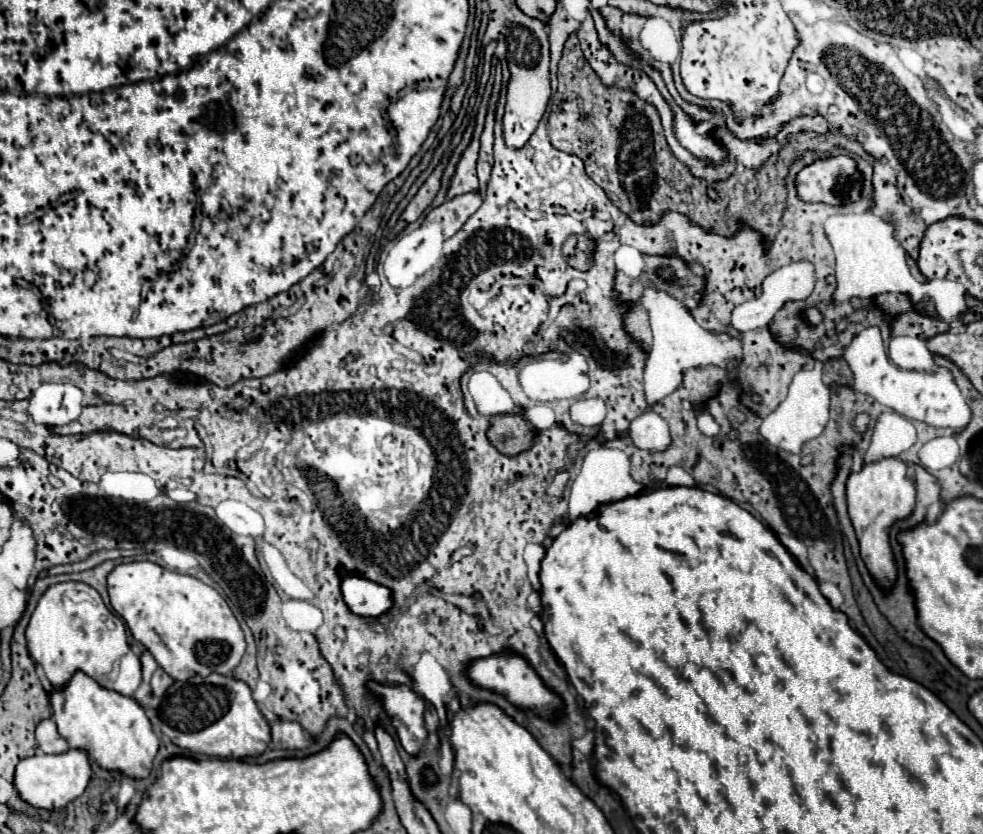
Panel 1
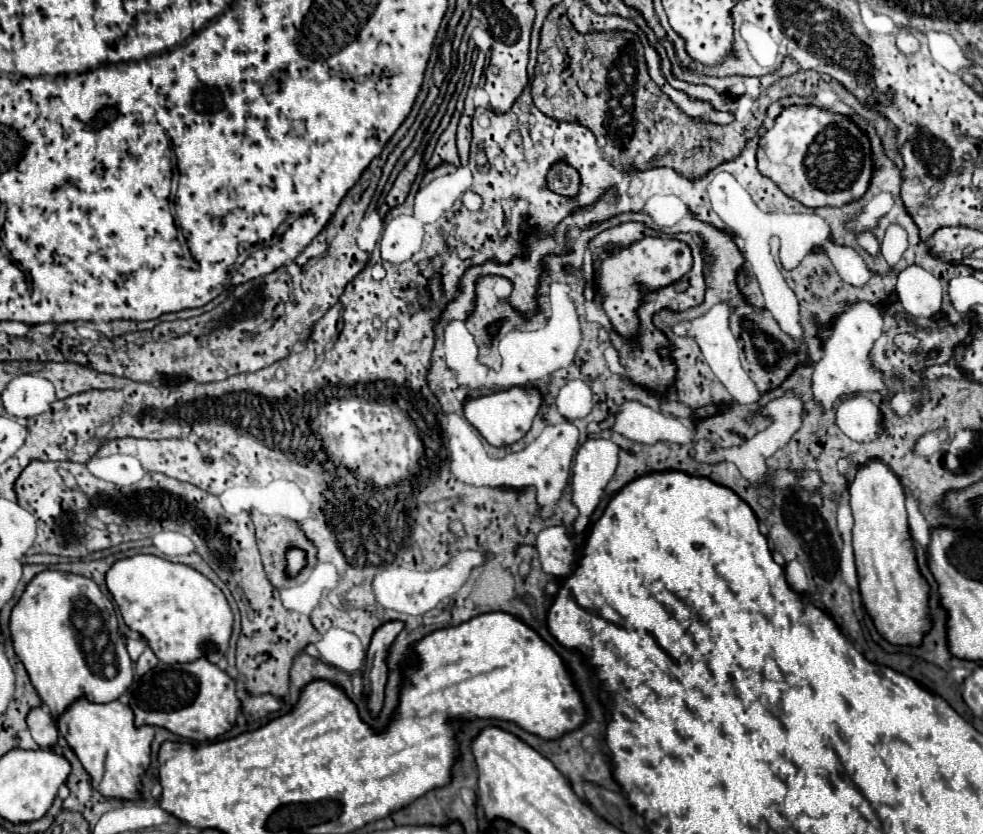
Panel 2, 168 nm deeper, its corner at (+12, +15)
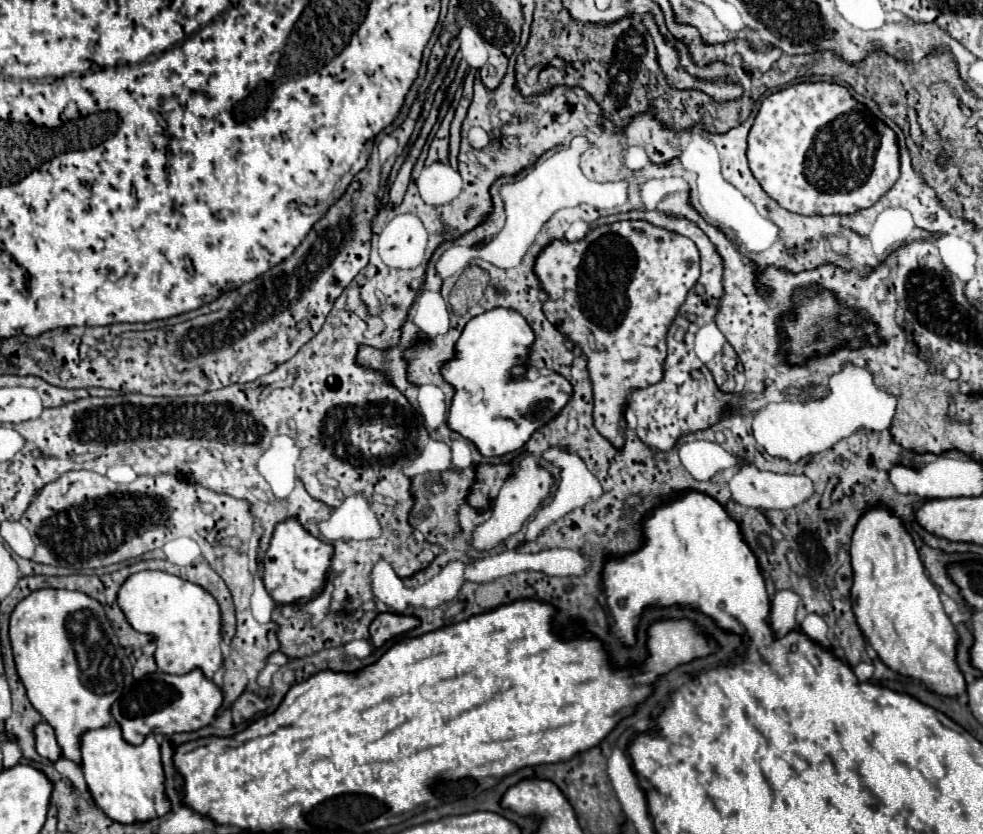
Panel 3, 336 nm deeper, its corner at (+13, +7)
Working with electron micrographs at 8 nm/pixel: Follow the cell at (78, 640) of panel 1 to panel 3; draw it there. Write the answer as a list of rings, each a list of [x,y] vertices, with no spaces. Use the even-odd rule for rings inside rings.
[[[54,588],[32,592],[10,616],[10,640],[30,702],[54,728],[64,758],[80,766],[82,734],[112,724],[110,704],[134,682],[132,664],[120,648],[102,604],[82,592]]]

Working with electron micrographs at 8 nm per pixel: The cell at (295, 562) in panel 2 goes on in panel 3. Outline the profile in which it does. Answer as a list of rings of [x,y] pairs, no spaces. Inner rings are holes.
[[[296,516],[286,518],[276,524],[270,546],[264,554],[264,588],[276,604],[296,604],[298,600],[312,600],[326,584],[334,548],[312,536]]]

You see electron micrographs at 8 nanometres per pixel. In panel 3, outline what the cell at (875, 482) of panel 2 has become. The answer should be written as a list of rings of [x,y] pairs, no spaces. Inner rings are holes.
[[[872,508],[852,536],[852,610],[860,632],[868,638],[880,660],[894,672],[920,680],[928,690],[956,698],[966,692],[964,676],[956,664],[958,634],[944,612],[936,586],[928,580],[916,546],[892,512]]]

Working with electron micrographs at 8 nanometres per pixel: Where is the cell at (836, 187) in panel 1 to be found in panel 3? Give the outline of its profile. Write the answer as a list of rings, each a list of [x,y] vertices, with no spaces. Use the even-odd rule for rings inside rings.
[[[798,82],[760,104],[748,134],[748,166],[752,176],[786,210],[798,214],[852,214],[872,206],[900,176],[898,138],[890,126],[856,102],[850,90],[834,82]]]

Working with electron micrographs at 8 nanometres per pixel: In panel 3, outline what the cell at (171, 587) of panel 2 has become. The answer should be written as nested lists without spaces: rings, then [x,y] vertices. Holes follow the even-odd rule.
[[[138,572],[130,576],[118,592],[118,604],[130,624],[156,638],[156,664],[166,674],[186,674],[200,668],[212,680],[222,666],[220,650],[220,608],[218,602],[198,584],[190,584],[168,572]]]

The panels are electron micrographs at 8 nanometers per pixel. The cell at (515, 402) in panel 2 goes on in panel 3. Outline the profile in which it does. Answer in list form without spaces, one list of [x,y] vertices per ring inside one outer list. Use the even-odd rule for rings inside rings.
[[[494,308],[490,312],[474,316],[464,326],[458,342],[454,344],[454,356],[440,366],[442,378],[454,388],[454,398],[450,404],[446,424],[450,430],[458,432],[462,438],[470,440],[478,448],[478,452],[486,458],[496,458],[496,456],[504,456],[504,454],[520,450],[538,428],[542,428],[554,416],[560,414],[560,410],[568,404],[568,400],[574,394],[572,384],[556,372],[540,374],[534,380],[528,376],[518,378],[512,374],[516,366],[526,364],[532,344],[534,344],[534,332],[516,310]]]

